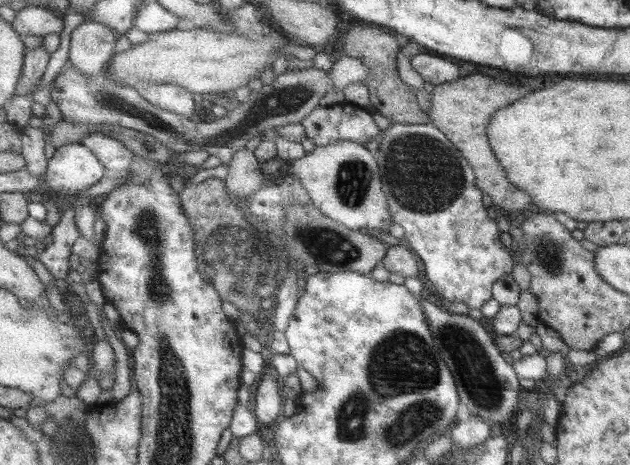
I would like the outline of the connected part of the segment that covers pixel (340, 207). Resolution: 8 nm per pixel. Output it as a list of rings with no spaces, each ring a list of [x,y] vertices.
[[[338,141],[315,146],[305,155],[290,162],[292,174],[298,177],[311,196],[311,203],[322,215],[350,230],[387,231],[392,215],[388,211],[386,195],[382,191],[377,161],[368,149],[352,141]]]

